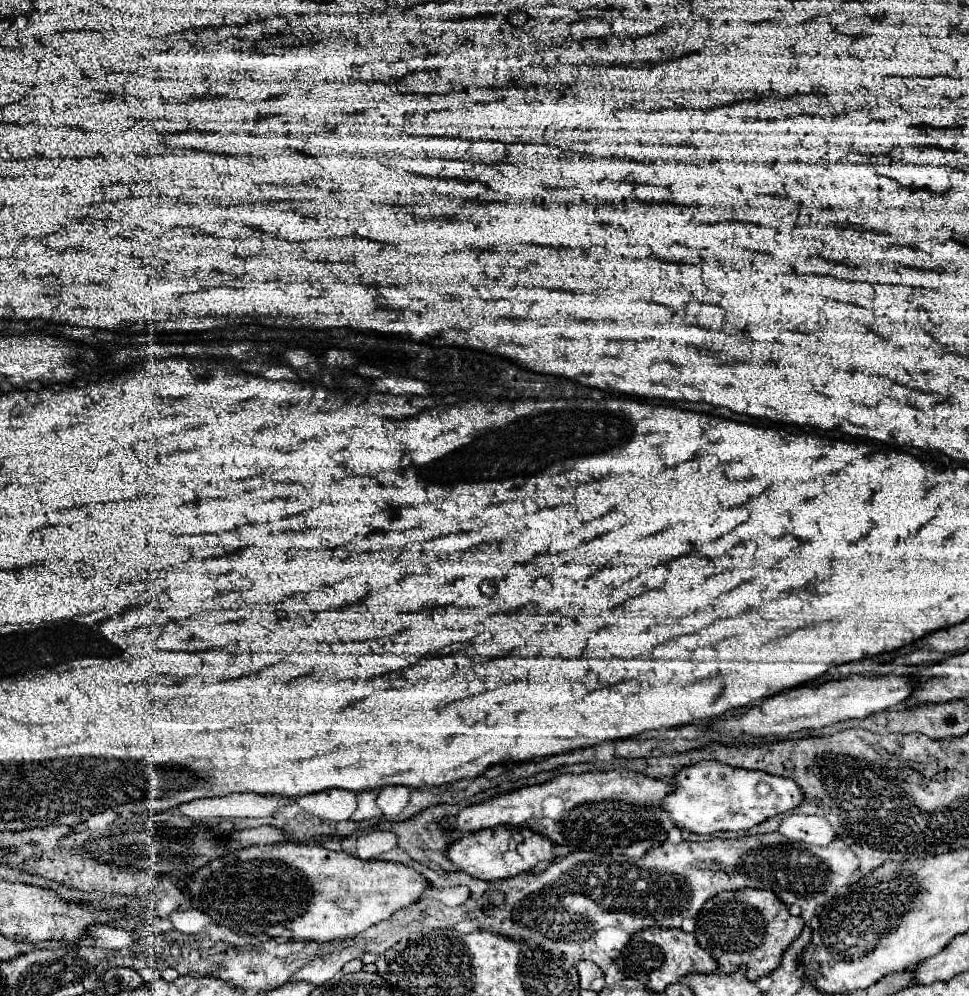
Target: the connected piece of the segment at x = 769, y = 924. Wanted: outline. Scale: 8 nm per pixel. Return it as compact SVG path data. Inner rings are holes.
M745 888L723 892L707 900L697 914L697 928L693 934L699 946L717 960L725 974L745 966L745 976L749 980L757 980L779 966L787 944L801 934L803 926L803 920L799 916L791 916L771 890Z

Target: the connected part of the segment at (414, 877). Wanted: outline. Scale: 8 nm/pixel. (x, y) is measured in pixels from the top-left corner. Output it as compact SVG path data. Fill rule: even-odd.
M273 844L273 846L249 846L235 850L223 858L211 860L199 872L195 872L189 892L199 910L207 912L215 924L239 930L245 934L269 934L273 938L287 940L317 940L331 942L353 938L373 924L391 918L397 910L403 910L421 900L427 890L427 878L401 862L361 860L343 850L327 850L319 844Z

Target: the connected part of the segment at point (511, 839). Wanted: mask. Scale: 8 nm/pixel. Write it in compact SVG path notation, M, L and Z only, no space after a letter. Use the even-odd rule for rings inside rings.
M495 826L495 828L477 830L471 834L463 834L461 838L455 838L447 846L445 856L459 870L471 874L473 878L501 880L501 878L509 878L519 872L529 872L539 862L555 860L551 850L553 850L553 844L543 836L535 836L531 830L523 830L523 828L515 828L515 826Z

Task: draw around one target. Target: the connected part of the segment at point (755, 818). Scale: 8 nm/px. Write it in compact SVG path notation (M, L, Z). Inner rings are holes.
M703 760L681 768L669 784L675 786L675 790L661 800L661 808L671 816L679 830L689 830L693 834L749 830L775 814L795 808L803 800L803 792L799 792L799 786L789 778L761 770L735 768L717 760Z

